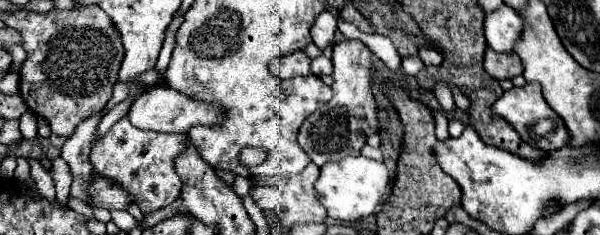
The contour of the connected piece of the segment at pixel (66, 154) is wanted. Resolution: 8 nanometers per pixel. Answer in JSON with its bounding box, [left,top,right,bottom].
[61,111,105,201]

